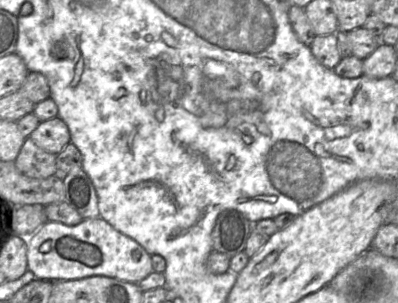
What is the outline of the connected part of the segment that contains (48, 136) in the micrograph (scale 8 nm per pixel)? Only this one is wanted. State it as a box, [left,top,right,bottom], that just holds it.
[29,116,70,154]

